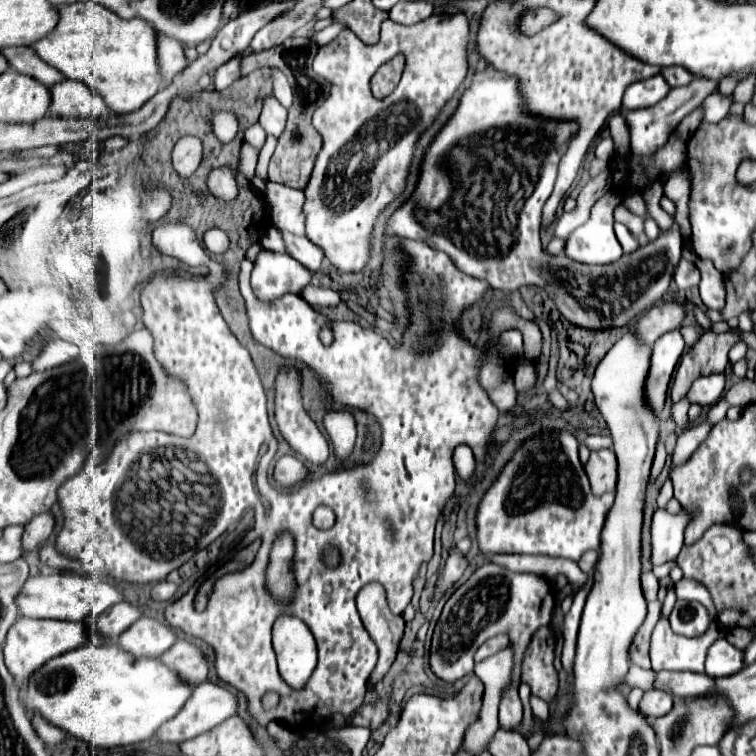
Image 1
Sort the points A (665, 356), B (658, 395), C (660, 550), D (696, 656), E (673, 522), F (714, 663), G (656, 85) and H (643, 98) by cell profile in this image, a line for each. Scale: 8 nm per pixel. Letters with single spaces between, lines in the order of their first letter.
A B
C E
D
F
G H

